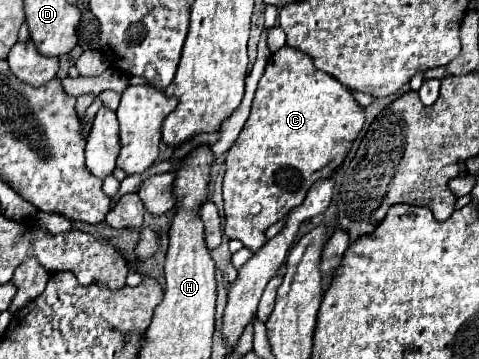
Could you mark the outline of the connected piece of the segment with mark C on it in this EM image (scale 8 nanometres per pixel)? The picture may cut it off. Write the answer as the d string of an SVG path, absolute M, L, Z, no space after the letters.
M283 46L271 54L267 68L259 80L251 114L227 152L225 176L223 176L223 200L225 200L225 234L237 238L249 250L259 250L265 244L265 228L283 220L283 216L299 206L313 182L331 176L339 168L351 148L351 142L359 134L365 118L361 106L353 100L351 92L333 76L315 68L313 58L297 48Z

